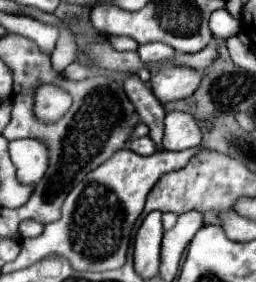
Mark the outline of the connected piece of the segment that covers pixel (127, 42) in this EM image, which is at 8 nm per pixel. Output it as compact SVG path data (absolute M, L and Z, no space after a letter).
M110 37L108 41L116 51L136 51L136 47L138 47L138 43L130 37L114 37L114 39Z

